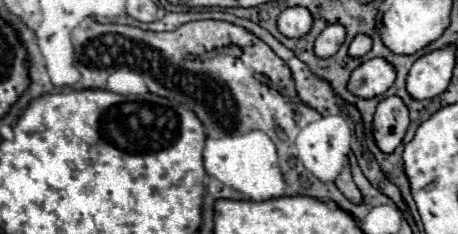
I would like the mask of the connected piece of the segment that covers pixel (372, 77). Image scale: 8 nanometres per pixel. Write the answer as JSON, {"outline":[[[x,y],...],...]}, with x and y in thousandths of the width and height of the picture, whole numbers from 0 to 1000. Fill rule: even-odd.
{"outline":[[[812,248],[790,265],[760,350],[760,376],[790,410],[790,419],[817,419],[838,402],[865,342],[865,299],[852,265],[838,265],[838,248]]]}

